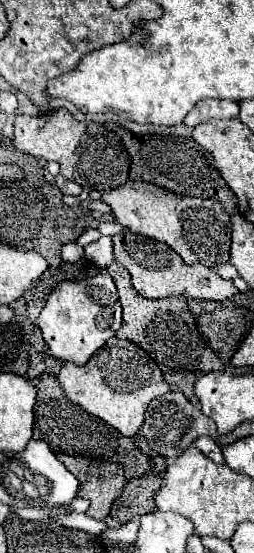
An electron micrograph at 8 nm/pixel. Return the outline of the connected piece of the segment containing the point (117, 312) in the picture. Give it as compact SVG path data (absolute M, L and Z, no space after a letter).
M105 268L101 270L103 272L89 280L83 280L83 276L79 280L63 280L49 294L47 304L39 314L39 328L49 352L55 358L83 364L121 328L121 304L117 298L117 288L109 272Z

